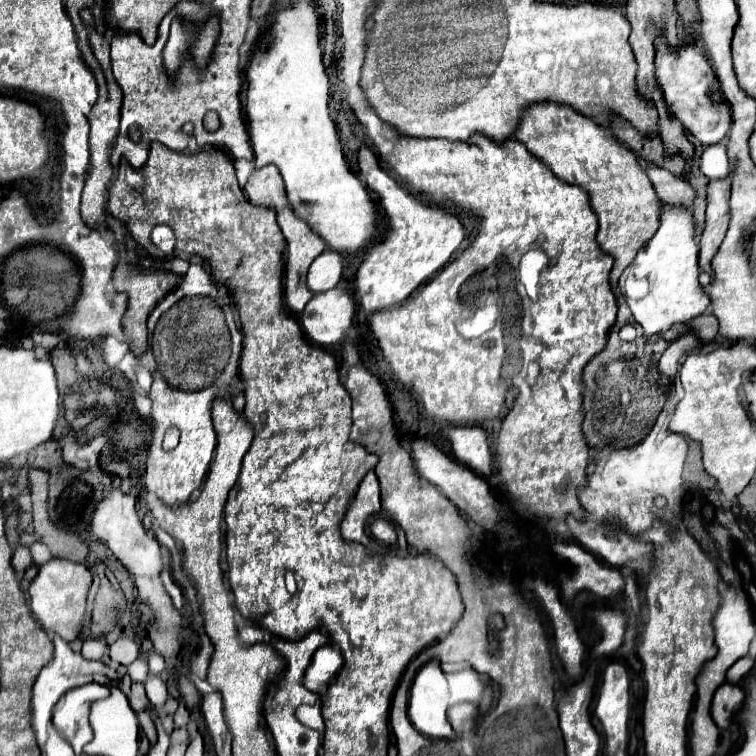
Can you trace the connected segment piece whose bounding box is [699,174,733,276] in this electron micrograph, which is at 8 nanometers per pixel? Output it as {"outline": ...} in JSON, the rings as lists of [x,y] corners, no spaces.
{"outline":[[[733,174],[723,180],[713,180],[707,186],[705,227],[699,240],[699,268],[711,276],[711,260],[725,238],[729,226],[731,178]]]}

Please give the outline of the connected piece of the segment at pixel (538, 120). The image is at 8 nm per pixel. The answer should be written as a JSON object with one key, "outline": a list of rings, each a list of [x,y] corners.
{"outline":[[[553,102],[529,104],[529,108],[521,112],[513,136],[523,142],[533,156],[543,160],[557,178],[587,190],[599,218],[597,242],[601,250],[615,260],[611,270],[611,284],[615,286],[623,270],[633,262],[637,250],[655,234],[659,226],[659,208],[663,204],[645,170],[639,166],[637,156],[615,140],[609,126],[597,124],[571,106]]]}

